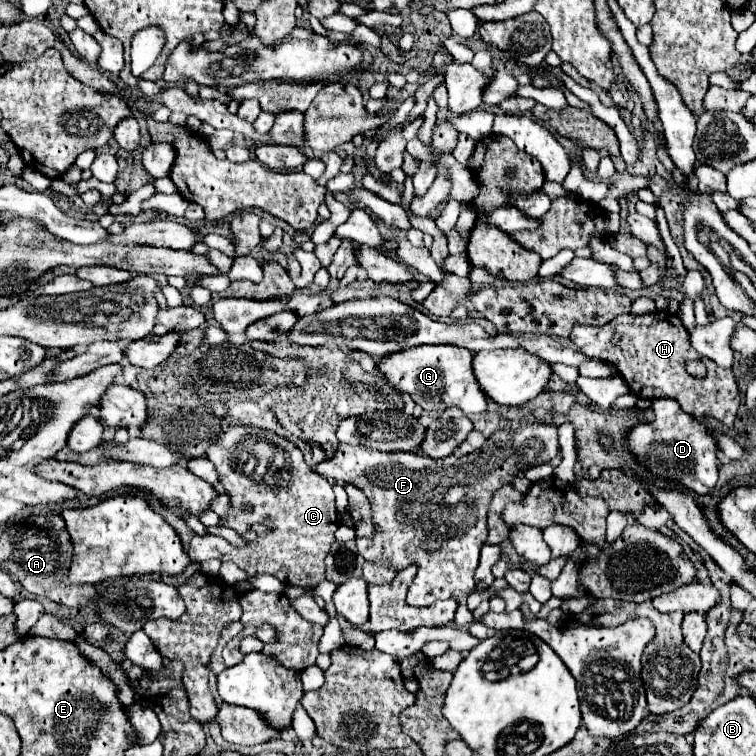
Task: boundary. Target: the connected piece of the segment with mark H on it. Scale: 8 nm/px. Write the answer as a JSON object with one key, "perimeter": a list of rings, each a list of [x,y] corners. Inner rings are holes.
{"perimeter":[[[656,311],[650,315],[618,315],[610,325],[604,327],[590,327],[590,325],[578,325],[570,341],[578,351],[582,351],[588,357],[602,357],[604,351],[608,351],[608,359],[626,379],[630,391],[638,397],[658,399],[658,397],[670,397],[680,403],[682,411],[694,415],[694,417],[706,417],[712,415],[720,419],[724,425],[732,427],[736,419],[736,411],[740,405],[738,385],[732,369],[718,367],[712,359],[702,357],[690,343],[690,335],[684,329],[678,315],[670,311]],[[620,335],[620,341],[614,345],[612,337]],[[686,361],[702,361],[706,365],[706,377],[692,377],[684,363]]]}

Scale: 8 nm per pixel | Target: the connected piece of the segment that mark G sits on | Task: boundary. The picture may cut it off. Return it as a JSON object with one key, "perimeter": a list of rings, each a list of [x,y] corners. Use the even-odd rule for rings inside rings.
{"perimeter":[[[420,345],[414,349],[406,349],[402,353],[392,353],[378,363],[382,377],[396,389],[406,391],[414,397],[414,401],[426,409],[442,409],[448,405],[456,405],[464,411],[464,415],[484,413],[488,409],[488,401],[472,371],[474,355],[470,349],[456,345]]]}

